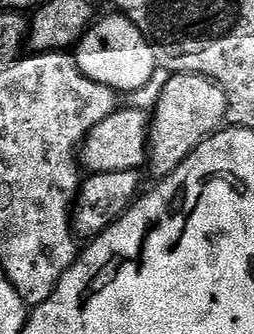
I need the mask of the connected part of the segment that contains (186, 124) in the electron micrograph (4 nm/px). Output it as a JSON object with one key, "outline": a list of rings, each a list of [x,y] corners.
{"outline":[[[190,71],[173,73],[163,88],[157,106],[151,111],[149,146],[147,148],[148,170],[153,170],[154,176],[157,177],[170,175],[202,141],[222,130],[228,114],[229,106],[227,105],[225,90],[214,79],[208,79],[206,75],[196,75]]]}

